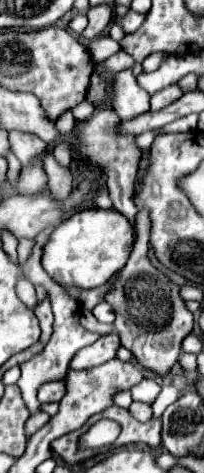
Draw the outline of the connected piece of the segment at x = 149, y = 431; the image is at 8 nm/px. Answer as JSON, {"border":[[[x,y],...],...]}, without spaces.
{"border":[[[111,405],[97,417],[113,419],[121,425],[121,435],[117,439],[117,447],[131,445],[131,443],[143,443],[151,449],[161,449],[161,417],[151,417],[149,421],[141,423],[127,409],[121,409],[117,405]]]}

